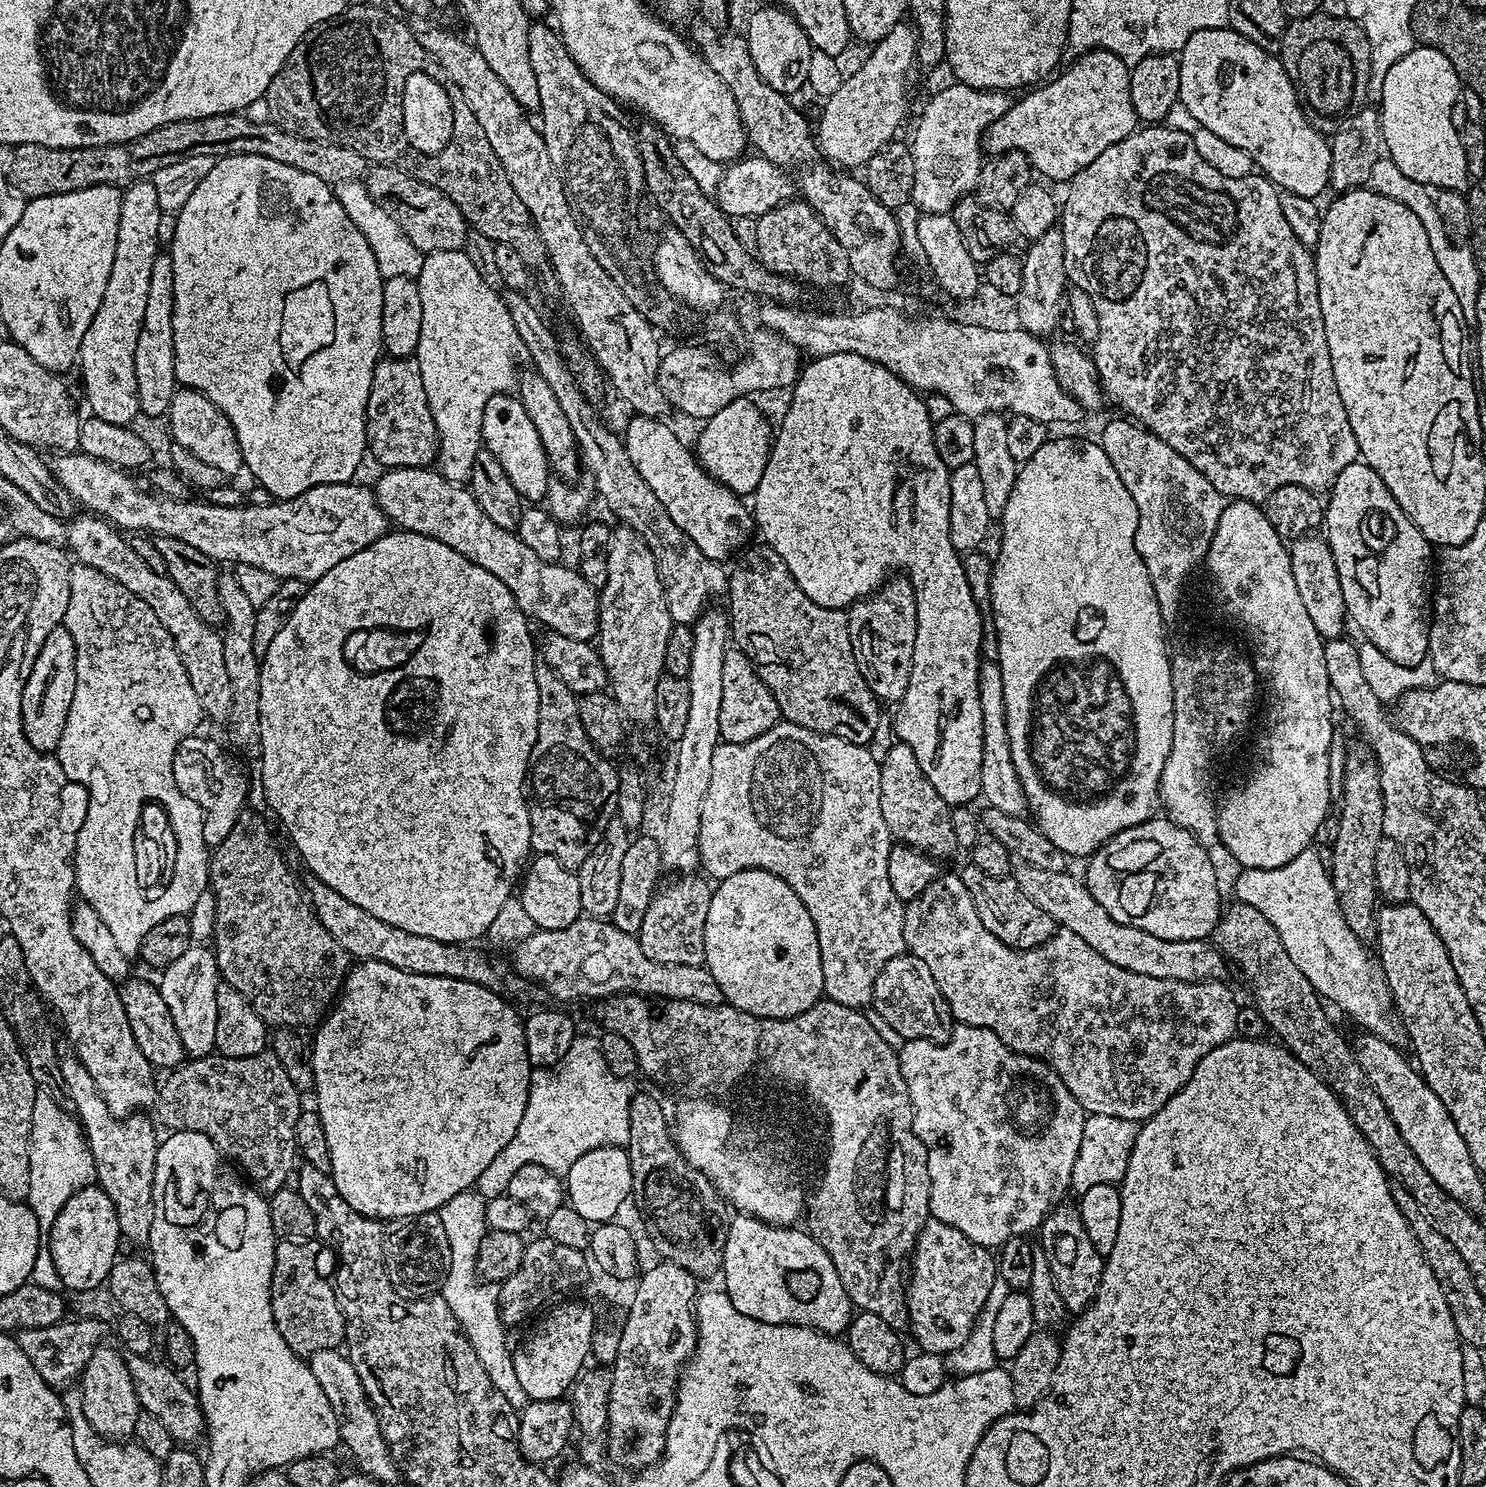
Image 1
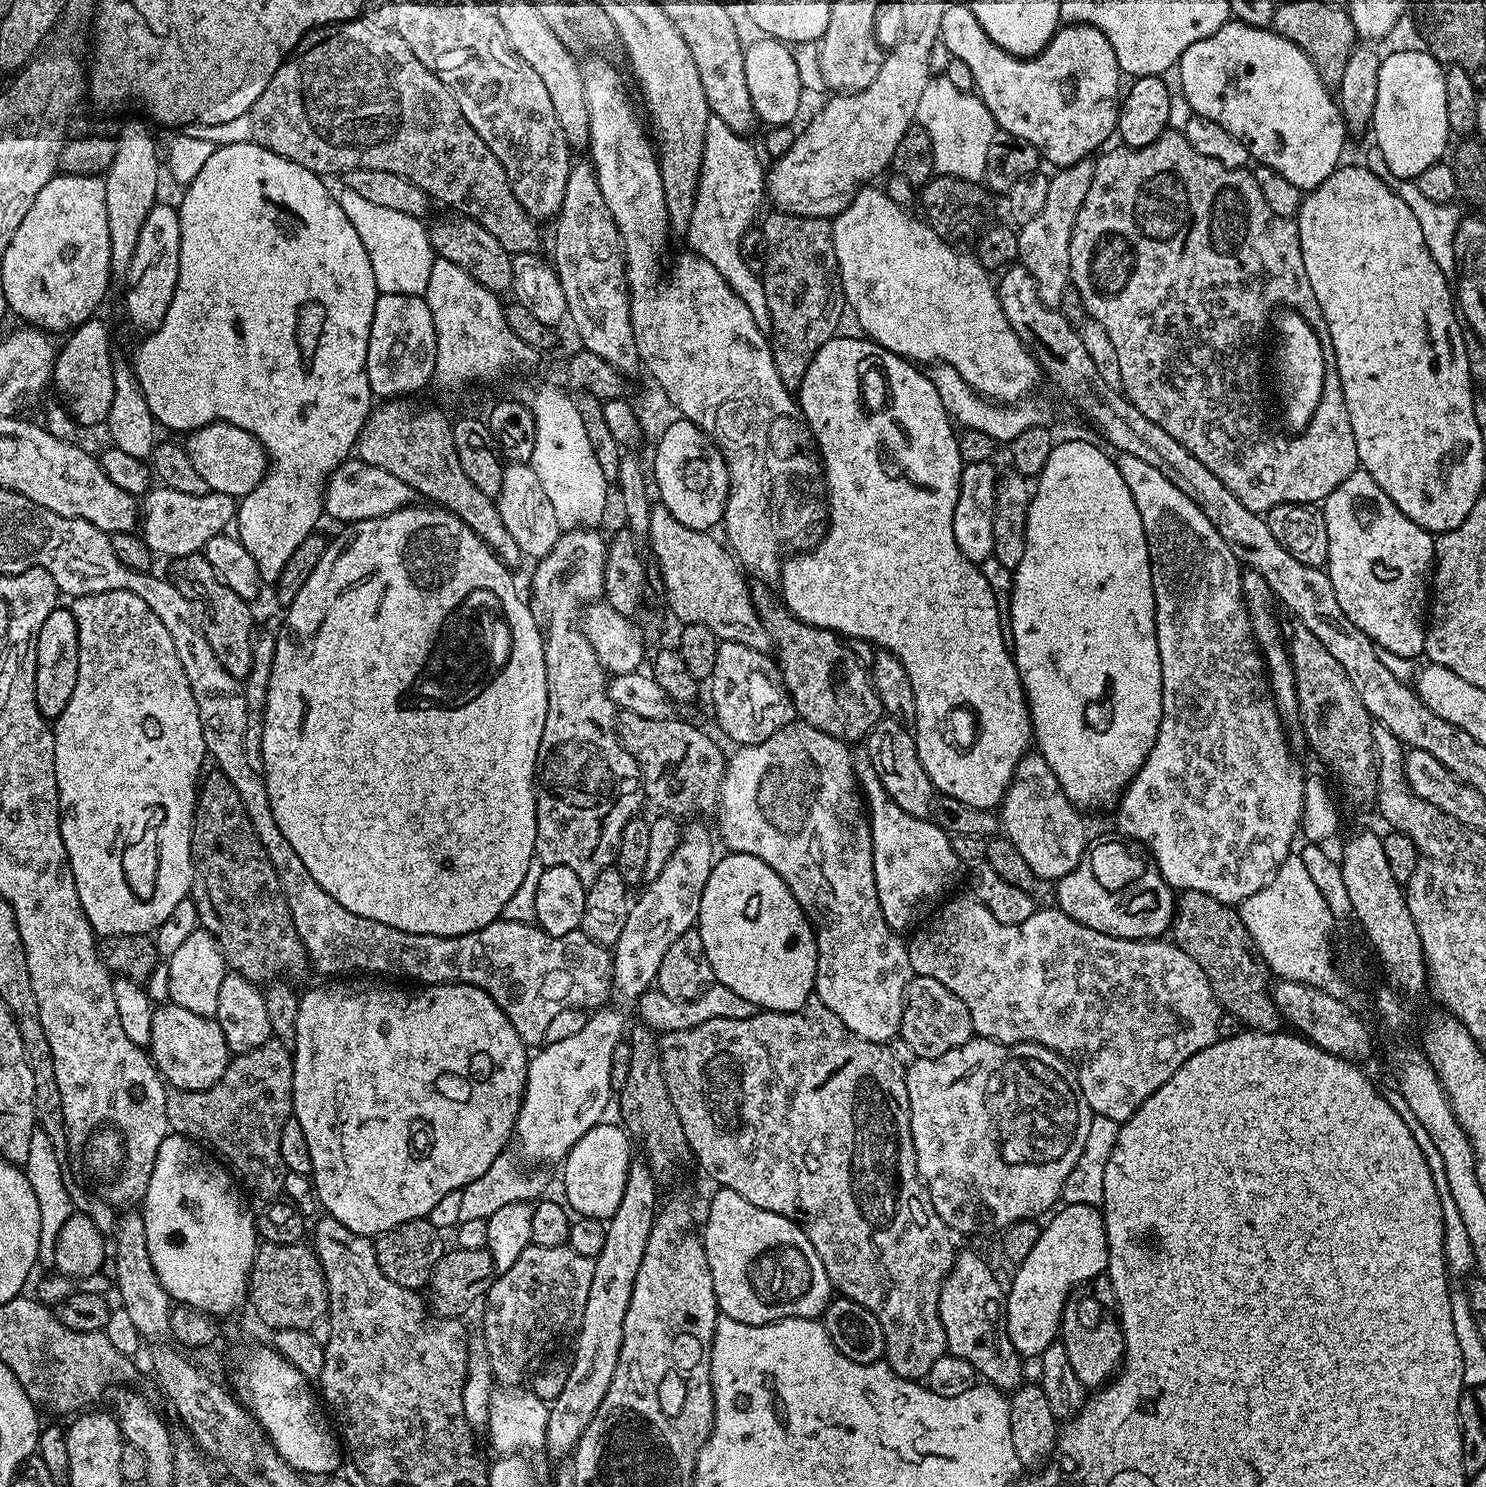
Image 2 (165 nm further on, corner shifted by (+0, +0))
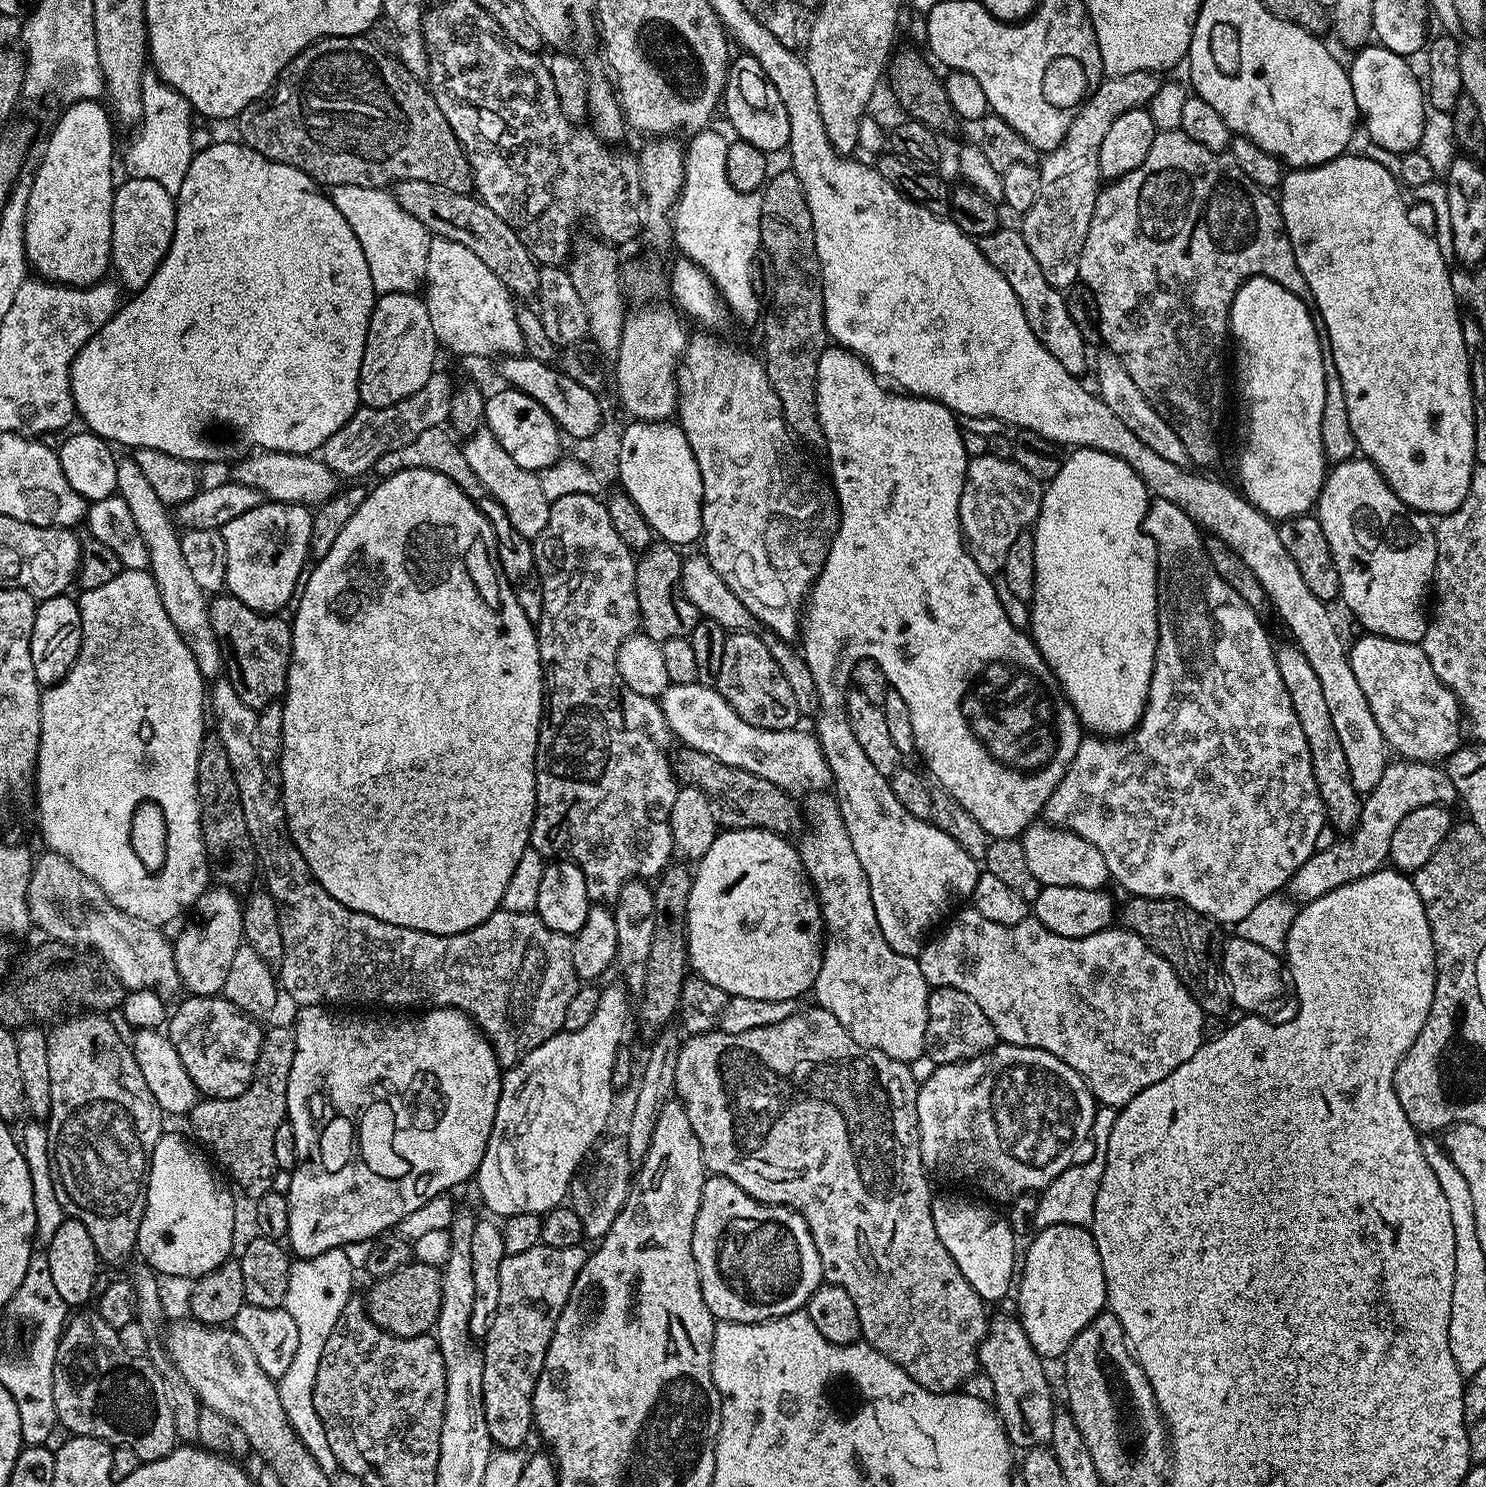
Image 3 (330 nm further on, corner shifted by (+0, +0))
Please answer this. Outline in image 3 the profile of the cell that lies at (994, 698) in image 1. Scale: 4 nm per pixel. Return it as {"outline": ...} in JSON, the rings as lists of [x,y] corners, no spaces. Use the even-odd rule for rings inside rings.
{"outline":[[[1034,822],[1025,830],[1022,843],[1026,850],[1026,862],[1041,886],[1103,889],[1104,883],[1109,883],[1108,867],[1098,846],[1078,834],[1047,822]]]}

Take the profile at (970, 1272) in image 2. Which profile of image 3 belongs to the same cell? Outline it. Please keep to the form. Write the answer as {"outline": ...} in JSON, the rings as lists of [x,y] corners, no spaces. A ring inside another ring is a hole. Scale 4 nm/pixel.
{"outline":[[[1015,1315],[1000,1316],[988,1325],[988,1335],[980,1344],[979,1367],[994,1382],[994,1407],[1013,1449],[1042,1448],[1051,1441],[1052,1420],[1057,1409],[1052,1408],[1052,1388],[1044,1373],[1045,1361],[1030,1346],[1026,1330]]]}

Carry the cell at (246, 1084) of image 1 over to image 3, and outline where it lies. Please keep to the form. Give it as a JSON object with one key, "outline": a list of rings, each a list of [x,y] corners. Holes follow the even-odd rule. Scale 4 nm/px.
{"outline":[[[269,1027],[248,1089],[238,1098],[200,1098],[186,1116],[193,1134],[216,1155],[215,1163],[232,1175],[231,1183],[236,1183],[249,1198],[271,1192],[275,1185],[272,1183],[278,1169],[274,1162],[274,1133],[288,1115],[286,1090],[295,1053],[296,1033],[291,1027]]]}

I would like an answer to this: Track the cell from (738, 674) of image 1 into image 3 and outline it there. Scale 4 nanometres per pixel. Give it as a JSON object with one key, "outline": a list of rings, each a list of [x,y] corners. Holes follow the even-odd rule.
{"outline":[[[752,630],[733,631],[726,636],[722,668],[714,687],[722,694],[722,698],[726,698],[726,702],[730,702],[730,706],[734,706],[734,710],[738,710],[738,714],[742,718],[746,718],[746,722],[750,722],[750,726],[758,726],[766,730],[795,729],[799,725],[796,723],[801,722],[802,715],[798,703],[795,702],[794,693],[790,690],[789,682],[783,677],[778,662],[771,656],[769,645],[765,641],[760,641],[755,634],[756,632]]]}

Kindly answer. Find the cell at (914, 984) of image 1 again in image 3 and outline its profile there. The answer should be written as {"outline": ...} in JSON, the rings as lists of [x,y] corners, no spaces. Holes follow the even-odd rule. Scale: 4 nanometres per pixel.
{"outline":[[[932,988],[928,993],[928,1021],[926,1022],[926,1038],[924,1050],[933,1062],[938,1064],[957,1064],[975,1056],[981,1056],[996,1047],[998,1037],[994,1026],[990,1026],[990,1018],[982,1014],[978,1002],[962,990],[953,988]]]}

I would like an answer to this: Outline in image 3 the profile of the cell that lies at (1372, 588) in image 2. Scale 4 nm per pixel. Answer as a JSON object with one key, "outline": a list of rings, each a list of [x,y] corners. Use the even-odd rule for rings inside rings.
{"outline":[[[1342,460],[1333,468],[1336,469],[1325,475],[1314,515],[1320,521],[1322,534],[1326,534],[1334,566],[1338,566],[1339,599],[1344,600],[1345,606],[1356,615],[1365,633],[1407,644],[1420,644],[1428,629],[1426,612],[1424,616],[1420,603],[1427,592],[1429,595],[1436,575],[1436,530],[1433,521],[1425,513],[1415,512],[1401,502],[1371,460]]]}

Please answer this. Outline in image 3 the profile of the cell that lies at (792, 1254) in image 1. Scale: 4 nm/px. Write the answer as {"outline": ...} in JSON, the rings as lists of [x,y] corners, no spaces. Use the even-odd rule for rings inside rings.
{"outline":[[[709,1175],[702,1186],[702,1202],[698,1206],[698,1218],[694,1218],[694,1262],[698,1266],[698,1278],[702,1286],[702,1298],[706,1298],[706,1306],[717,1321],[730,1324],[761,1324],[763,1320],[774,1320],[777,1316],[785,1316],[791,1312],[801,1311],[808,1300],[824,1280],[824,1267],[820,1261],[818,1250],[814,1246],[814,1238],[810,1234],[808,1224],[793,1208],[784,1208],[780,1204],[763,1204],[761,1200],[750,1198],[730,1178]]]}

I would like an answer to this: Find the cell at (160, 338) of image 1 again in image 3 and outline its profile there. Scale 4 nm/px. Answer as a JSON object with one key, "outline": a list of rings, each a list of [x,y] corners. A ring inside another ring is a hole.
{"outline":[[[134,176],[125,181],[112,194],[111,267],[120,275],[119,283],[135,294],[154,278],[154,270],[158,270],[168,252],[176,225],[176,202],[169,192],[150,178]]]}

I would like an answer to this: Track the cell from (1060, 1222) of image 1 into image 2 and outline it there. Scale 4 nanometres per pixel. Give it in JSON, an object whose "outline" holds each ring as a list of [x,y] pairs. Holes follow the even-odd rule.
{"outline":[[[1108,1275],[1095,1276],[1088,1283],[1073,1288],[1068,1295],[1068,1301],[1064,1304],[1058,1340],[1066,1346],[1070,1366],[1074,1366],[1074,1374],[1078,1374],[1078,1382],[1082,1382],[1085,1389],[1099,1389],[1116,1375],[1124,1359],[1124,1332],[1120,1329],[1120,1313],[1116,1306],[1112,1279]]]}

